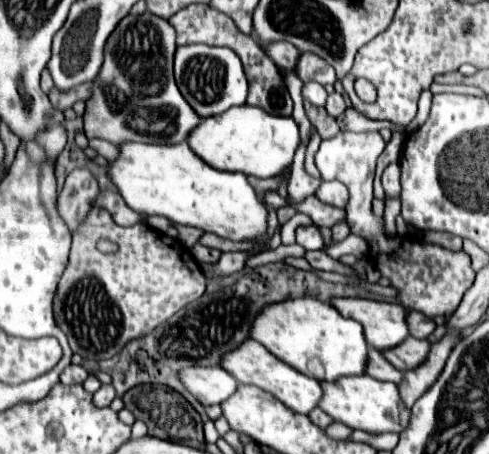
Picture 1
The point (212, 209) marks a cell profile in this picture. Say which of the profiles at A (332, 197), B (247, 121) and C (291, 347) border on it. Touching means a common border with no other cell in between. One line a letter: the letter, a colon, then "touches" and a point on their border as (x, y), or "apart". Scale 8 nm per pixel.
A: apart
B: touches (212, 165)
C: apart

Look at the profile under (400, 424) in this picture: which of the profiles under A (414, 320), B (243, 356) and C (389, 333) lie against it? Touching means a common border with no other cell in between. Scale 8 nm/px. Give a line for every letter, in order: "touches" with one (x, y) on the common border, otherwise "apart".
A: apart
B: touches (322, 394)
C: apart

